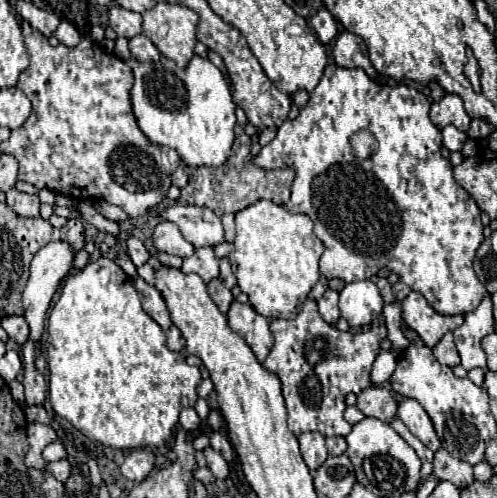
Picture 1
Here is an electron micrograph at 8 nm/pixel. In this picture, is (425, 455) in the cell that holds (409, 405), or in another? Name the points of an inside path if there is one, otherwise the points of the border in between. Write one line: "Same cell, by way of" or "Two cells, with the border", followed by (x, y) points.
Two cells, with the border (398, 418), (434, 454)

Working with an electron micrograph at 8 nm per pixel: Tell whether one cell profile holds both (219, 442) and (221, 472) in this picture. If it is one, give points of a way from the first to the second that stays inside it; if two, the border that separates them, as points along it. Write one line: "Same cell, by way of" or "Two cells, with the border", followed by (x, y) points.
Two cells, with the border (210, 446), (215, 451), (217, 451), (217, 453), (220, 453), (223, 456), (223, 459), (225, 459), (225, 461), (228, 462)

